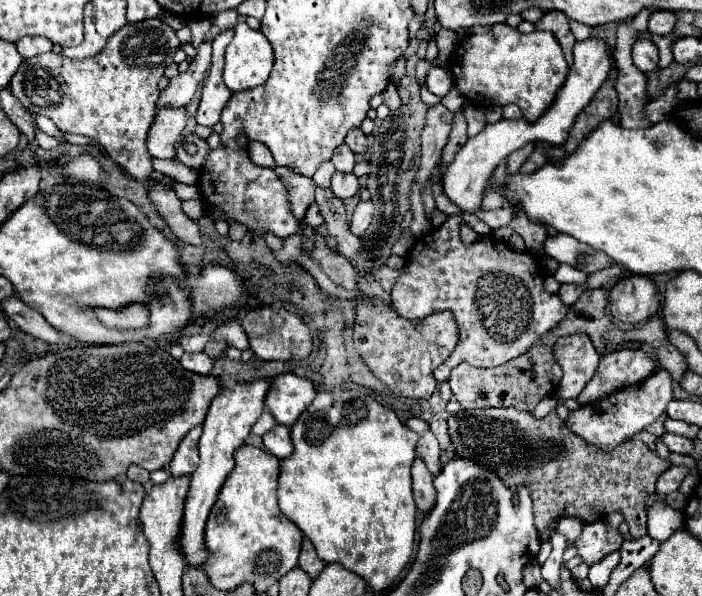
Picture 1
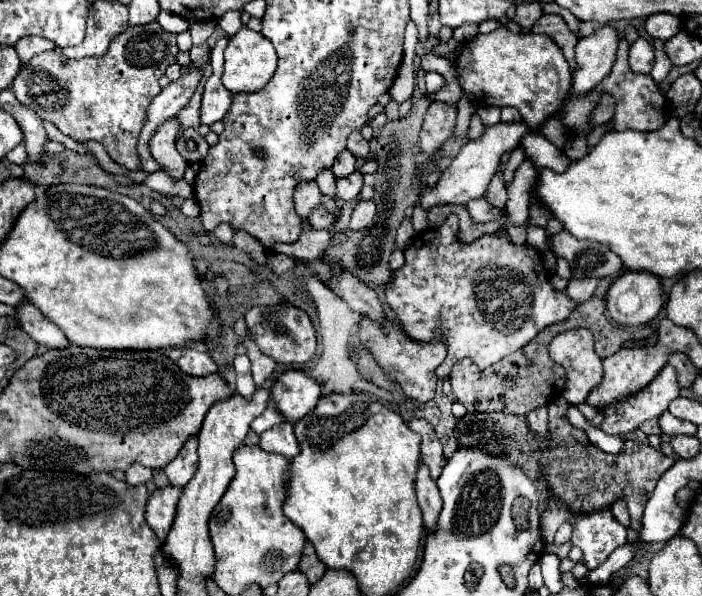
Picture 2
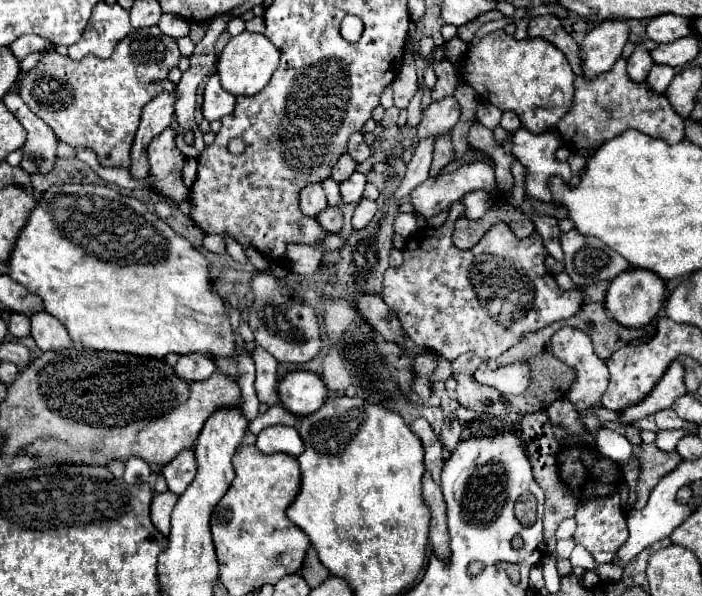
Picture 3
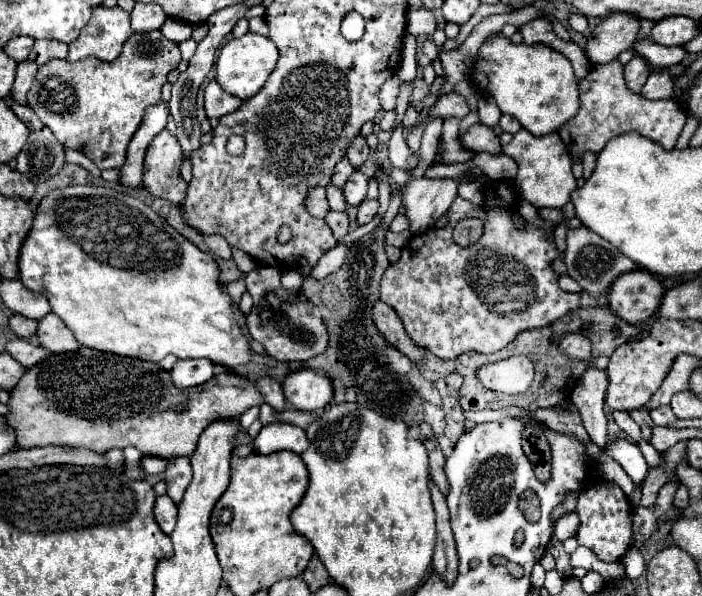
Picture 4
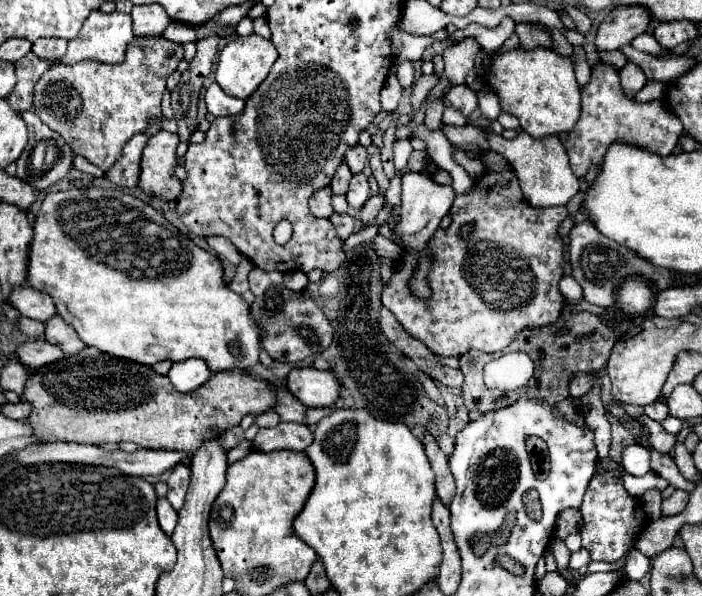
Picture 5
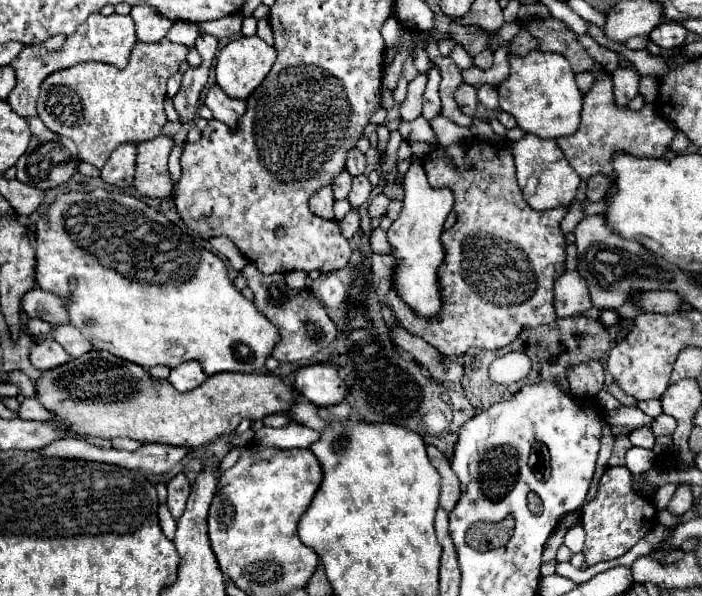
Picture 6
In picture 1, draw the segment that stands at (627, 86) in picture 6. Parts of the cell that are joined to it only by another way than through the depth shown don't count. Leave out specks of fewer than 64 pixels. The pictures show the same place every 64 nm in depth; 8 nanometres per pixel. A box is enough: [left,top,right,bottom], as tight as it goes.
[632,38,658,72]

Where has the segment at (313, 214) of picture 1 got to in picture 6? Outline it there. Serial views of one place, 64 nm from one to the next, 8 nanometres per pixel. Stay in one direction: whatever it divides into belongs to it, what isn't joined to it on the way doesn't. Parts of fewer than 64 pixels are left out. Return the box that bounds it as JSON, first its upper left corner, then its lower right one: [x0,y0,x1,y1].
[338,210,360,240]

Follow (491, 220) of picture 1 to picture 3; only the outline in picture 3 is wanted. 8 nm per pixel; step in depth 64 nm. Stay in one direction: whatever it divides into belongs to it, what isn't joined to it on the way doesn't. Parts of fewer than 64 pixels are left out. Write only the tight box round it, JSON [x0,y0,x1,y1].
[462,192,490,220]

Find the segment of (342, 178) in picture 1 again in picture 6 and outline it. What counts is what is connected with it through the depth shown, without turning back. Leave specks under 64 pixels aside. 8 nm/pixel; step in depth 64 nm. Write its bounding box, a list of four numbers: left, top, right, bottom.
[348,174,372,208]

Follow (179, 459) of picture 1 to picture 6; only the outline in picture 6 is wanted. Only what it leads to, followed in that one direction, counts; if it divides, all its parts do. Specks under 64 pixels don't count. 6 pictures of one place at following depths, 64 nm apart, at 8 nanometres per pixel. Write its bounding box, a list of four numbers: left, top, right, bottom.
[166,472,190,520]

